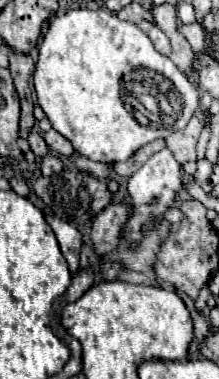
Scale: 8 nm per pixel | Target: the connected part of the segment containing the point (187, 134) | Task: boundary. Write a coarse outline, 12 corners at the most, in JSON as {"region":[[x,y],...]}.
{"region":[[192,117],[184,129],[172,133],[166,145],[178,163],[194,161],[202,131]]}

